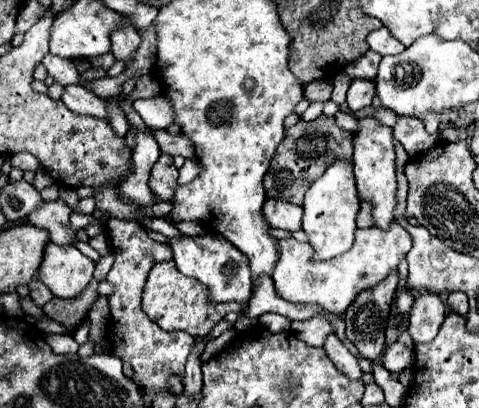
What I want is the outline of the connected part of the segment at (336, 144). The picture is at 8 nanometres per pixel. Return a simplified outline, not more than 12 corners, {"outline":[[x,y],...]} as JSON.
{"outline":[[320,116],[286,130],[264,176],[268,198],[302,206],[352,132]]}

